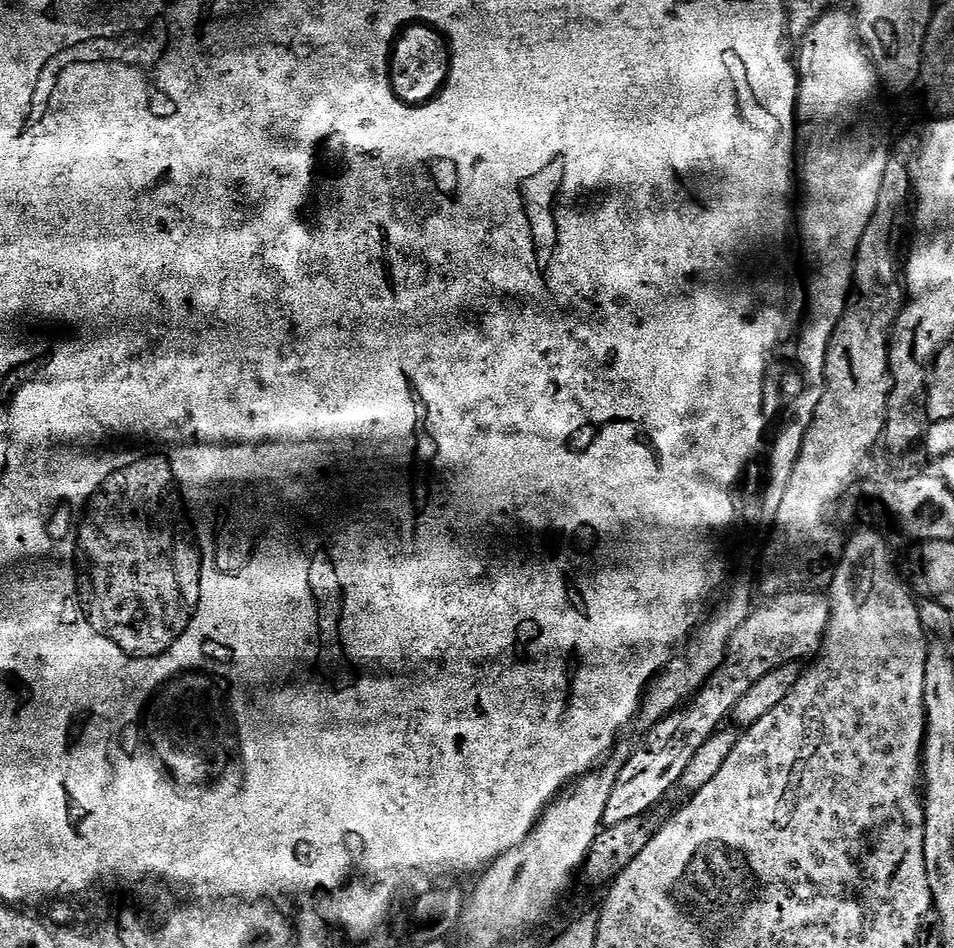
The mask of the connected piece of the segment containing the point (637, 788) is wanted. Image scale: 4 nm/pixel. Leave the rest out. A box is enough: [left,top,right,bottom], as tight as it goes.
[604,592,832,828]

